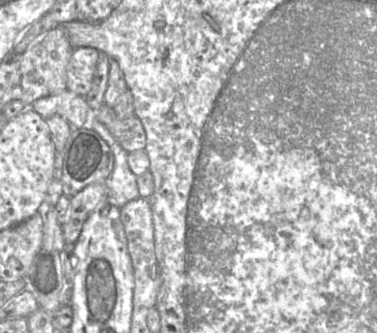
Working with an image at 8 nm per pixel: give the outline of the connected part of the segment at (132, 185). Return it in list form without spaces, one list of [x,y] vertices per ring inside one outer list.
[[[93,118],[84,128],[94,129],[109,145],[114,155],[114,168],[112,173],[104,180],[109,192],[109,200],[113,205],[121,209],[126,203],[138,197],[137,176],[132,173],[127,163],[127,154],[114,139],[109,130]]]

